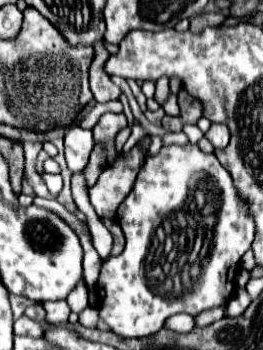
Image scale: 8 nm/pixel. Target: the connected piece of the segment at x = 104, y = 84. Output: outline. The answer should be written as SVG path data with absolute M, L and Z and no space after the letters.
M103 42L95 44L95 58L89 68L89 84L91 92L97 102L107 102L107 100L117 100L121 90L111 82L111 78L103 72L103 64L109 58L109 52L105 50Z

